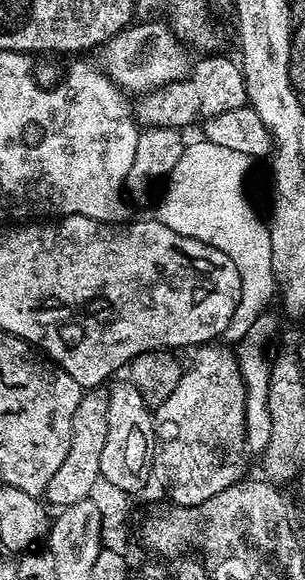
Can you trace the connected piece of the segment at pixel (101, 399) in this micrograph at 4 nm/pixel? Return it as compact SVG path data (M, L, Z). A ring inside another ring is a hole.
M100 389L86 393L78 401L78 409L74 409L74 425L70 425L70 449L66 453L66 461L62 461L58 473L54 473L50 479L46 492L47 502L53 508L56 506L56 509L63 509L89 498L96 482L101 482L99 466L102 449L106 444L107 403L108 396Z

